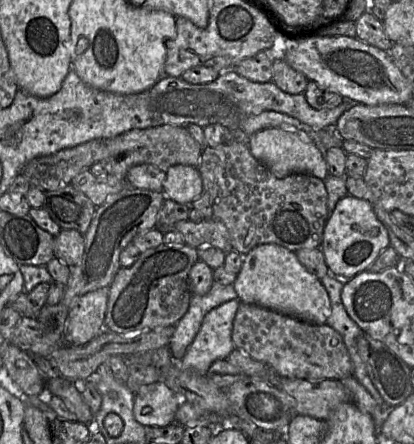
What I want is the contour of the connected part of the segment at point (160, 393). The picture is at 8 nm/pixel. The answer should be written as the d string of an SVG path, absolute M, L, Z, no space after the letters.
M163 382L141 386L135 394L133 415L148 427L165 427L174 423L180 398Z

